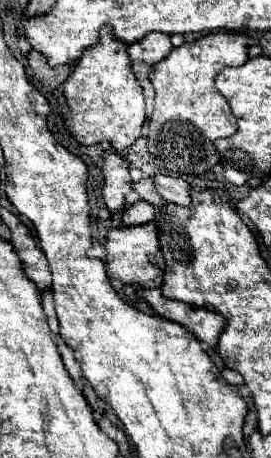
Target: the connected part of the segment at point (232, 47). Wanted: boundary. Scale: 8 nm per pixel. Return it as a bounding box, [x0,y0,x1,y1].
[148,34,248,176]

